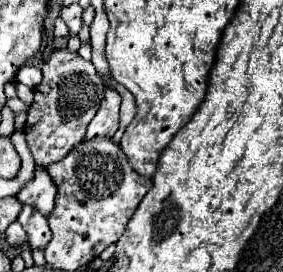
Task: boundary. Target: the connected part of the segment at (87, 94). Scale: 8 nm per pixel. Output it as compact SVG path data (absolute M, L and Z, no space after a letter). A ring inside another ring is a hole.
M56 50L42 66L42 82L34 88L34 102L26 120L26 142L40 166L62 160L74 146L84 140L86 128L96 116L98 104L104 96L104 84L96 74L92 62L68 50Z

